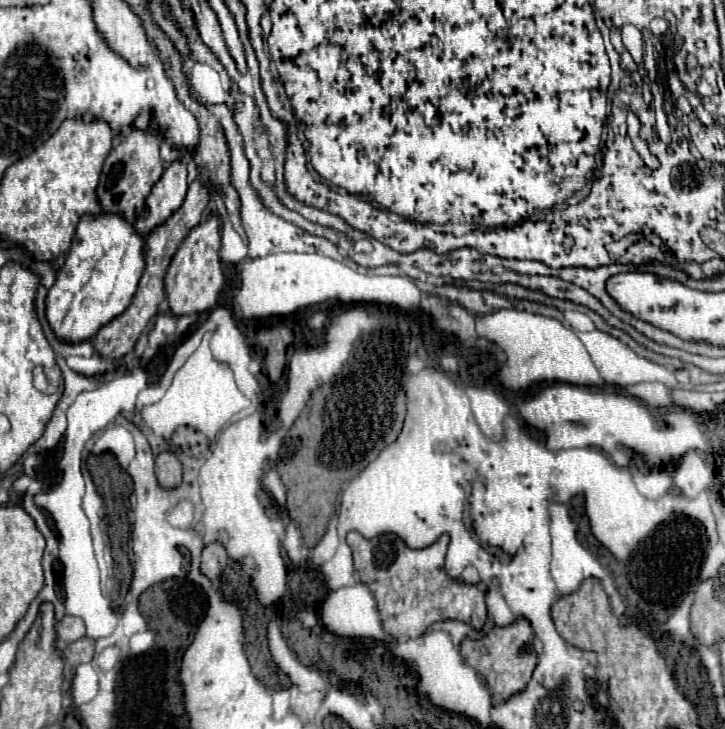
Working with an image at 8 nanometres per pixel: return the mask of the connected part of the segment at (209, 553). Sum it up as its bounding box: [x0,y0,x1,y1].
[201,542,227,580]

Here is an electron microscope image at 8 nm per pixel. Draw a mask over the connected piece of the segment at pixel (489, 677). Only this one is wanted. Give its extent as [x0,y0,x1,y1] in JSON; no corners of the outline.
[461,618,537,702]

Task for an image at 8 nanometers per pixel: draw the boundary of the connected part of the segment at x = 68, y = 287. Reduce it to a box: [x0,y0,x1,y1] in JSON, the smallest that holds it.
[47,214,145,342]

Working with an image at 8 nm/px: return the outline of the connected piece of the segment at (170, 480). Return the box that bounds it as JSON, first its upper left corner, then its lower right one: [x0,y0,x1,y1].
[155,452,181,488]

